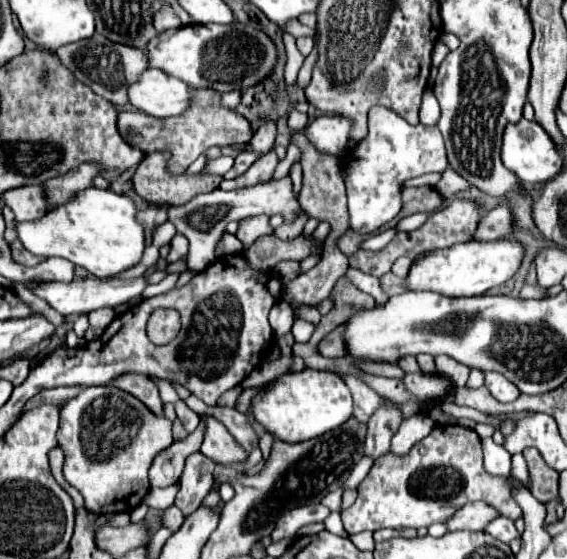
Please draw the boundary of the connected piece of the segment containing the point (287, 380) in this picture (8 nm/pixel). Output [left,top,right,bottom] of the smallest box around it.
[253,369,353,443]

